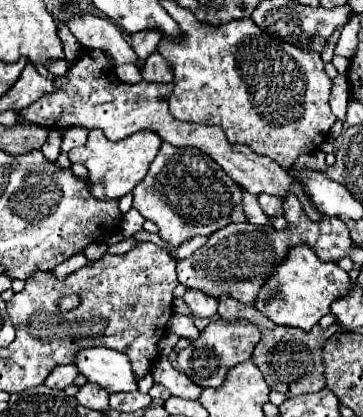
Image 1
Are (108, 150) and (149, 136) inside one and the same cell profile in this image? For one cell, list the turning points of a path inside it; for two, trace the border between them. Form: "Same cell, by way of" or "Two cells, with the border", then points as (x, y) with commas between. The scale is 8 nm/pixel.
Same cell, by way of (130, 145)

